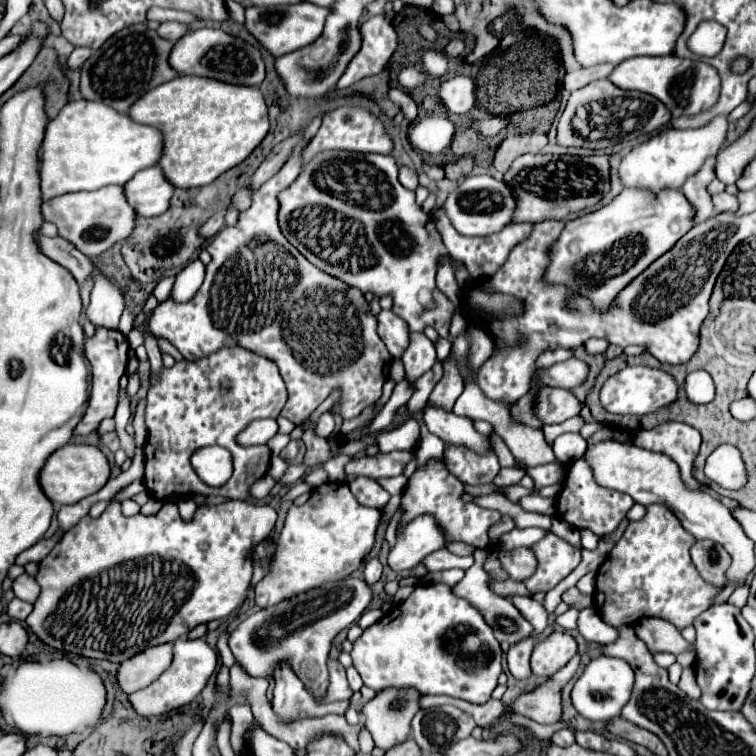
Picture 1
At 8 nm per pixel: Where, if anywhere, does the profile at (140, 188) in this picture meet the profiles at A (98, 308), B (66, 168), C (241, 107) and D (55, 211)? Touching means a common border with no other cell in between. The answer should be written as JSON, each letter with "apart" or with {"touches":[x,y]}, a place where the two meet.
{"A":"apart","B":{"touches":[138,172]},"C":{"touches":[166,176]},"D":{"touches":[129,203]}}

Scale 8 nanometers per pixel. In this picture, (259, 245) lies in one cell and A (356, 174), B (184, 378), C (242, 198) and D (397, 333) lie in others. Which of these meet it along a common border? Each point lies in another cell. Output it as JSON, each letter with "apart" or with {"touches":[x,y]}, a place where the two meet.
{"A":{"touches":[299,251]},"B":{"touches":[257,354]},"C":{"touches":[251,203]},"D":{"touches":[382,340]}}

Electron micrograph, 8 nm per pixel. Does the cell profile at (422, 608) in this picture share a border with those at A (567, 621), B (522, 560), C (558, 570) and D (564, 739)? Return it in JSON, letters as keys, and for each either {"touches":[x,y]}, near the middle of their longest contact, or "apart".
{"A":"apart","B":"apart","C":"apart","D":"apart"}

